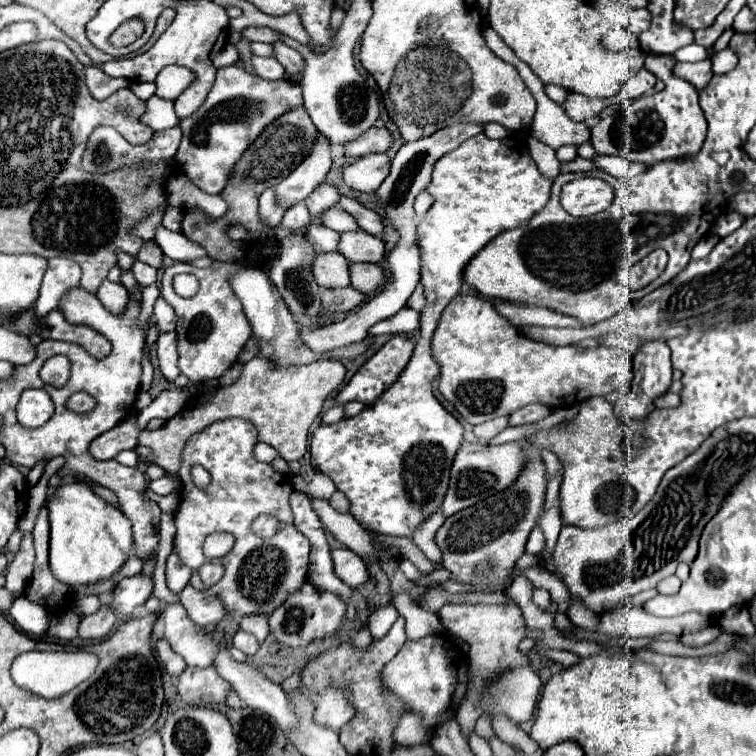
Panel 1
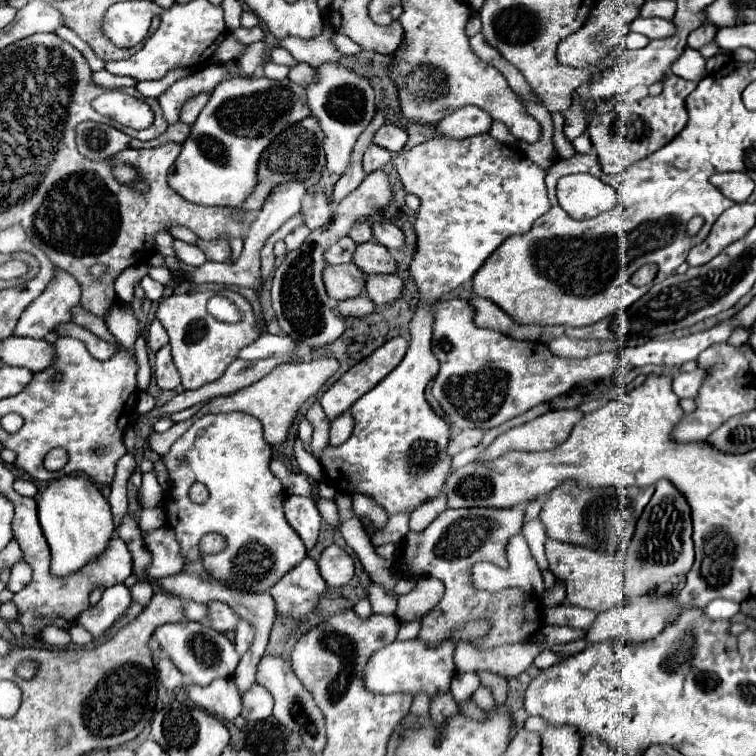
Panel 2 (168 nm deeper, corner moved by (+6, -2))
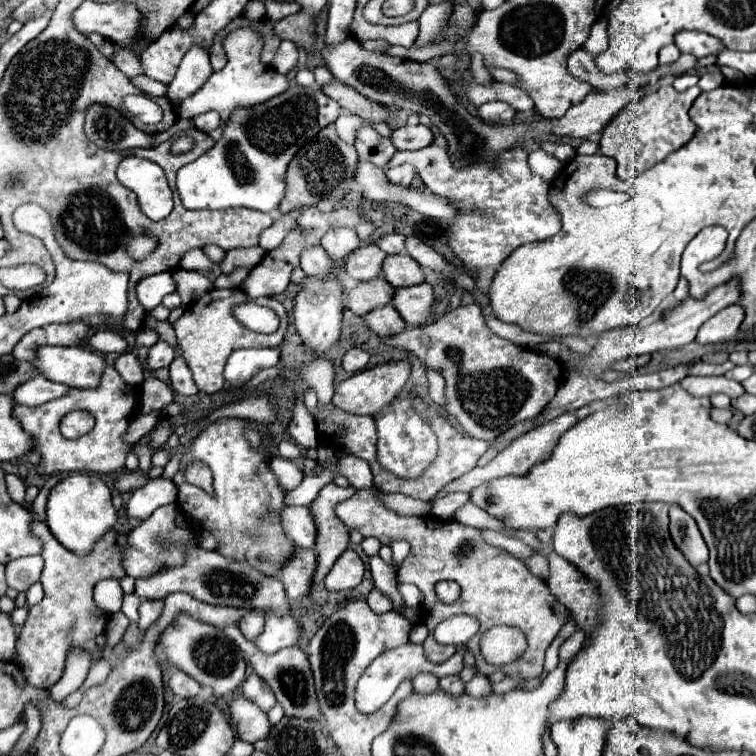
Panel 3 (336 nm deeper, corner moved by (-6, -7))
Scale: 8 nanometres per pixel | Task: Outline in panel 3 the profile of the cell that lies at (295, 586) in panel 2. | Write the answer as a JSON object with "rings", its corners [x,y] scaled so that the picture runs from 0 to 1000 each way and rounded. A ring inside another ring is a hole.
{"rings":[[[392,726],[392,734],[376,750],[370,769],[376,771],[381,795],[397,795],[413,782],[413,766],[418,758],[418,729],[415,726]]]}

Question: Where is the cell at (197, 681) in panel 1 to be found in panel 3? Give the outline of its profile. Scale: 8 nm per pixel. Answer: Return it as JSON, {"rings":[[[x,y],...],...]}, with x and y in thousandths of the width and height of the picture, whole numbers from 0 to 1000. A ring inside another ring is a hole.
{"rings":[[[307,919],[299,925],[304,951],[310,959],[317,962],[317,978],[336,983],[341,978],[349,978],[357,967],[357,956],[349,940],[339,935],[333,927],[323,925],[320,919]]]}

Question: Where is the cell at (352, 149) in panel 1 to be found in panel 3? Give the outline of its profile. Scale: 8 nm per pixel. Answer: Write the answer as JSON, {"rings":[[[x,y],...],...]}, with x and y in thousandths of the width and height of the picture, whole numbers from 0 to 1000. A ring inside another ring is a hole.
{"rings":[[[548,165],[548,168],[529,168],[529,171],[521,171],[516,184],[519,184],[519,192],[524,197],[561,197],[563,192],[571,189],[571,173],[561,165]]]}

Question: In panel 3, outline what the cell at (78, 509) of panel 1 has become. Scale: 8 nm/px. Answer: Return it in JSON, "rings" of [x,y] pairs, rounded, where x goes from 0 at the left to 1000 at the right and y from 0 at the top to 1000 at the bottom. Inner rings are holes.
{"rings":[[[101,626],[79,636],[63,655],[61,692],[69,708],[98,734],[114,737],[122,731],[127,716],[132,716],[156,689],[156,679],[148,668],[148,652],[130,628]]]}

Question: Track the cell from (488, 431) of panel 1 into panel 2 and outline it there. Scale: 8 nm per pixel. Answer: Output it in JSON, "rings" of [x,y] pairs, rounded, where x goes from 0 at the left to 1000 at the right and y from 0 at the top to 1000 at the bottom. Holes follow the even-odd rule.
{"rings":[[[611,569],[603,579],[598,579],[595,582],[595,587],[593,587],[593,601],[595,603],[601,603],[601,601],[606,601],[608,595],[614,595],[614,593],[624,593],[624,590],[630,590],[635,582],[638,582],[638,569]]]}

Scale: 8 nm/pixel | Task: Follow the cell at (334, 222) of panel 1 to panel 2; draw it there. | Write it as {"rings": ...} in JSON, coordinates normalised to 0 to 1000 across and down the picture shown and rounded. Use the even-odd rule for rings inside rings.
{"rings":[[[471,294],[468,299],[466,299],[466,304],[463,304],[463,310],[460,310],[468,320],[474,320],[474,323],[479,323],[479,320],[489,320],[489,317],[495,317],[495,312],[492,312],[492,302],[489,302],[489,294]]]}

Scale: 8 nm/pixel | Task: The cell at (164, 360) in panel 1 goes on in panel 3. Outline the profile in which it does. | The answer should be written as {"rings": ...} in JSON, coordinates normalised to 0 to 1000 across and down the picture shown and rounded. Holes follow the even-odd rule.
{"rings":[[[238,470],[225,483],[225,507],[228,507],[228,515],[238,522],[262,520],[262,515],[257,509],[257,501],[254,501],[254,493],[251,493],[249,483],[243,480],[243,475]]]}

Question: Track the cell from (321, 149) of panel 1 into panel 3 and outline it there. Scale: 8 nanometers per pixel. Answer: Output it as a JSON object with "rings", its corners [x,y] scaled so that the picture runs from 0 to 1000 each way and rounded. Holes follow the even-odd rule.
{"rings":[[[392,276],[392,279],[386,279],[386,282],[373,284],[370,290],[365,290],[354,303],[349,303],[349,306],[344,308],[344,321],[341,321],[341,324],[344,324],[349,332],[360,332],[360,329],[370,327],[373,319],[376,319],[376,313],[386,306],[386,300],[392,300],[392,290],[394,290],[397,282],[399,282],[399,276]]]}

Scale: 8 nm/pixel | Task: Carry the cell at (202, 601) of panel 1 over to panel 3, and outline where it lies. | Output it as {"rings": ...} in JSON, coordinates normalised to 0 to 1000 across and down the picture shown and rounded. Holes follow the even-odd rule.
{"rings":[[[328,808],[317,821],[315,821],[315,832],[323,837],[325,845],[336,845],[347,829],[349,829],[349,816],[344,811],[336,811],[336,808]]]}

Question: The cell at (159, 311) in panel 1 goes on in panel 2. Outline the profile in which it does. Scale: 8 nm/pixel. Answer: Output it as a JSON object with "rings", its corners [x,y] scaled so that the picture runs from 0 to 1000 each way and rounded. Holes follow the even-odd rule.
{"rings":[[[204,423],[201,429],[198,429],[198,434],[196,434],[196,460],[198,463],[204,463],[204,466],[209,466],[214,458],[220,458],[222,455],[222,442],[220,442],[220,437],[217,437],[217,431],[209,426],[209,423]]]}

